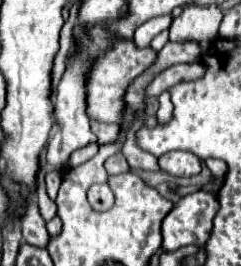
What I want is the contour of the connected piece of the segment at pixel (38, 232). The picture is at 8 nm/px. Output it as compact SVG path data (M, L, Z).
M33 198L27 200L27 208L25 208L25 214L23 214L21 226L23 226L23 242L37 246L37 248L47 248L47 242L51 240L51 236L45 228L45 220L41 218Z

